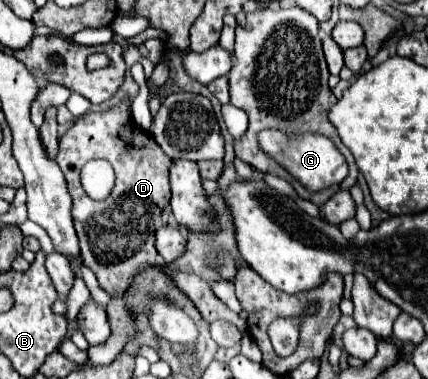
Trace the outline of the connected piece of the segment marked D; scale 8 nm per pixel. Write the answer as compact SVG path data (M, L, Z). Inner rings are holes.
M119 104L107 112L89 112L77 118L77 122L59 140L55 162L61 166L73 196L73 222L79 238L81 260L93 270L101 288L109 296L119 298L123 290L133 284L139 270L145 270L149 264L159 260L155 250L155 220L159 220L163 206L169 204L171 158L155 146L155 140L147 132L133 126L129 108ZM95 158L105 158L115 170L117 180L111 202L91 200L81 186L81 168Z

